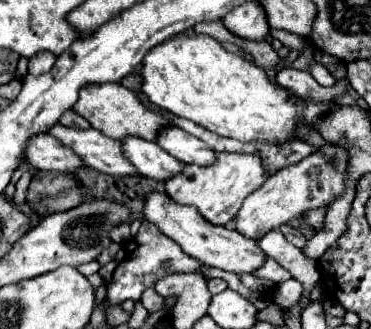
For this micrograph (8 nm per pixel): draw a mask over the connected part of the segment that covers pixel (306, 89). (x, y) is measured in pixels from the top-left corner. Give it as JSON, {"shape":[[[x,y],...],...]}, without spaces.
{"shape":[[[285,68],[285,70],[279,70],[277,76],[275,76],[277,84],[291,90],[293,94],[297,96],[307,96],[307,98],[313,98],[315,102],[323,102],[323,100],[335,100],[337,96],[341,96],[349,82],[347,80],[339,80],[335,86],[331,88],[325,88],[321,84],[315,82],[315,78],[305,72],[305,70],[293,70],[293,68]]]}

